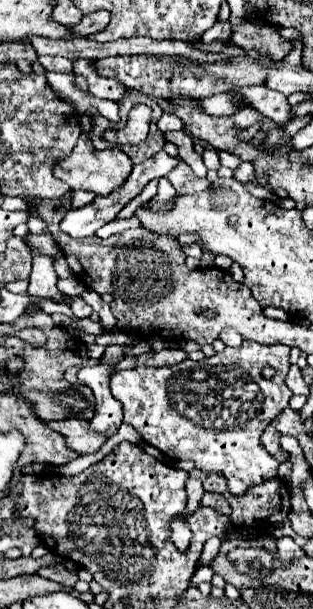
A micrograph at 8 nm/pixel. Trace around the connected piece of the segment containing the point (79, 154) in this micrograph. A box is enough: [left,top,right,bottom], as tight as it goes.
[54,136,132,196]

